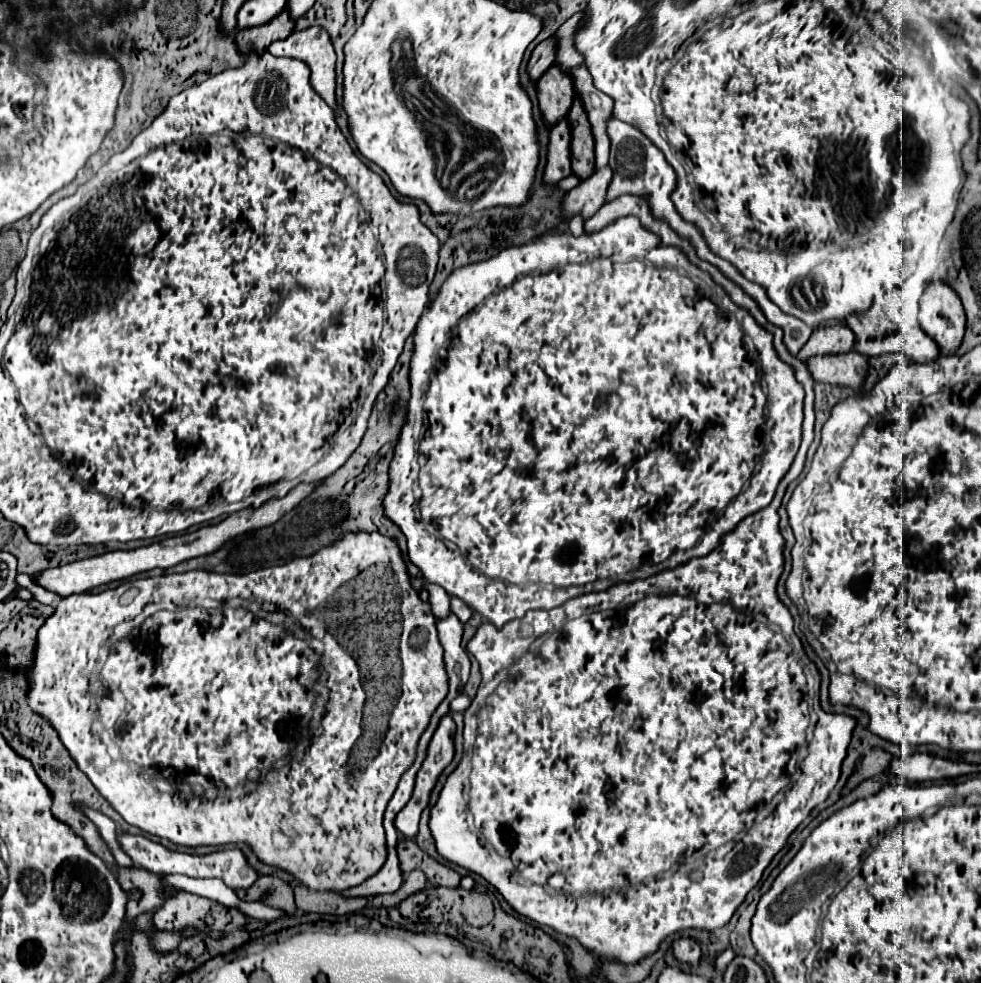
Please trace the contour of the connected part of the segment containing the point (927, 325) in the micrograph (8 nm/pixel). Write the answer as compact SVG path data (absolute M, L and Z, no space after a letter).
M933 280L919 302L919 324L939 348L955 352L965 332L965 312L961 300L949 284Z

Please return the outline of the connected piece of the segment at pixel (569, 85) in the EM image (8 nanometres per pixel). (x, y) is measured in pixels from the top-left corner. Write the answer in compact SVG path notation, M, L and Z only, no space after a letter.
M551 66L539 80L539 106L543 118L553 126L561 116L565 116L573 104L573 78L561 70L561 66Z

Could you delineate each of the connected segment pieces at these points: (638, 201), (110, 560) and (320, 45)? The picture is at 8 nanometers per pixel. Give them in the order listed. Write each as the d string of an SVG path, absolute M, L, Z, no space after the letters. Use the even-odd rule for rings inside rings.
M623 194L623 196L621 196L621 198L615 198L615 200L613 200L613 202L607 202L607 204L605 204L605 206L603 206L603 208L601 208L601 210L599 210L599 212L597 212L597 214L595 214L595 216L591 216L591 218L589 218L589 220L585 220L585 232L593 232L593 230L601 230L601 228L605 228L605 226L607 226L607 224L611 224L611 222L615 222L615 220L617 220L617 218L621 218L621 216L629 216L629 214L633 214L633 216L637 216L637 218L639 218L639 220L641 220L641 224L643 224L643 226L645 226L645 228L649 228L649 230L651 230L651 232L655 232L655 234L657 234L657 236L659 236L659 238L661 238L661 242L663 242L663 244L665 244L665 246L679 246L679 248L681 248L681 250L683 250L683 252L685 252L685 254L687 254L687 256L689 256L689 260L691 260L691 262L693 262L693 264L697 264L697 266L699 266L699 268L701 268L701 270L705 270L705 272L709 272L709 274L711 274L711 276L713 276L713 280L715 280L715 282L717 282L717 284L721 284L721 286L723 286L723 288L725 288L725 290L727 290L727 292L729 292L729 296L731 296L731 300L733 300L733 302L735 302L735 304L737 304L737 306L741 306L741 308L747 308L747 310L749 310L749 312L751 312L751 314L753 314L753 318L755 318L755 320L757 320L757 322L759 322L759 324L761 324L761 326L763 326L763 328L765 328L765 330L769 330L769 332L771 332L771 334L773 334L773 336L775 336L775 350L777 350L777 354L779 354L779 358L781 358L781 360L783 360L783 362L787 362L787 364L791 364L791 366L793 366L793 368L795 368L795 370L797 370L797 382L799 382L799 384L801 384L801 386L803 386L803 390L805 390L805 420L803 420L803 440L801 440L801 448L799 448L799 452L797 452L797 458L795 458L795 460L793 460L793 466L791 466L791 468L789 468L789 474L785 474L785 478L783 478L783 480L781 480L781 486L779 486L779 488L777 488L777 494L775 494L775 498L773 498L773 502L771 502L771 506L767 506L767 508L765 508L765 510L759 510L759 512L757 512L757 514L751 514L751 516L747 516L747 518L745 518L745 520L741 520L741 522L739 522L739 526L737 526L737 528L735 528L735 532L731 532L731 534L727 534L727 536L725 536L725 538L723 538L723 542L721 542L721 544L719 544L719 546L717 546L717 548L715 548L715 550L713 550L713 552L711 552L711 554L709 554L709 556L705 556L705 558L695 558L695 560L691 560L691 562L687 562L687 564L681 564L681 566L677 566L677 568L674 568L674 572L673 572L673 570L671 570L671 572L661 572L661 574L657 574L657 576L651 576L651 578L647 578L647 580L637 580L637 582L631 582L631 584L619 584L619 586L613 586L613 588L611 588L611 590L607 590L607 592L599 592L599 594L587 594L587 596L579 596L579 598L573 598L573 600L569 600L569 602L567 602L567 604L565 604L565 606L561 606L561 608L555 608L555 610L553 610L553 612L549 612L549 610L547 610L547 612L543 612L543 614L541 614L541 612L539 612L539 614L537 614L537 612L529 612L529 614L527 614L527 616L525 616L525 618L521 618L521 620L513 620L513 622L507 622L507 624L531 624L531 626L533 626L533 636L525 636L525 644L529 644L529 638L531 638L531 640L535 640L535 638L539 638L539 636L545 636L545 634L549 634L549 632L553 632L553 630L555 630L555 628L559 628L559 624L561 624L561 622L565 622L565 618L563 618L563 610L579 610L579 608L585 608L585 610L589 610L589 612L593 612L593 610L603 610L603 612L593 612L593 614L583 614L583 616L579 616L579 618L571 618L571 620L567 620L567 622L565 622L565 626L563 626L563 630L561 630L561 632L553 632L553 634L549 634L549 636L545 636L545 640L543 640L543 648L541 648L541 650L539 650L539 652L537 652L537 654L529 654L529 652L527 652L527 654L525 654L525 656L523 656L523 658L521 658L521 660L517 660L517 662L515 662L515 660L513 660L513 662L511 662L511 664L507 664L507 666L509 666L509 668L507 668L507 666L501 666L501 664L503 664L503 662L501 662L501 658L503 658L503 656L501 656L501 652L503 652L503 646L507 646L507 644L509 644L509 646L511 646L511 642L505 642L505 638L499 638L499 636L497 636L497 638L495 638L495 632L493 632L493 630L495 630L495 626L493 626L493 624L491 624L491 622L485 622L485 624L481 624L481 626L479 626L479 628L477 628L477 634L475 634L475 636L473 636L473 638L471 638L471 642L469 642L469 646L467 646L467 648L469 648L469 652L471 652L471 654L473 654L473 656L475 656L475 658L477 658L477 662L479 662L479 666L481 666L481 674L483 674L483 680L481 680L481 686L479 686L479 694L477 694L477 696L479 696L479 698L481 698L481 696L489 696L489 694L491 694L491 692L493 692L493 690L495 690L495 688L497 688L497 690L495 690L495 692L493 692L493 694L491 694L491 696L489 696L489 698L487 698L487 700L485 700L485 706L483 706L483 708L481 708L481 712L479 712L479 706L477 706L477 704L479 704L479 702L477 702L477 700L473 700L473 706L471 706L471 708L469 708L469 710L467 710L467 716L471 716L471 718L465 718L465 758L463 758L463 764L461 764L461 768L457 768L457 770L455 770L455 772L453 772L453 774L451 774L451 776L449 776L449 778L447 778L447 782L445 782L445 786L443 786L443 788L451 788L451 790L455 790L455 792L451 792L451 790L449 790L449 792L447 792L447 790L443 790L443 792L441 792L441 796L439 796L439 800L437 800L437 804L435 804L435 806L433 806L433 810L431 810L431 820L429 820L429 826L431 826L431 832L433 832L433 838L435 838L435 846L437 846L437 852L439 852L439 854L441 854L441 856L445 856L445 858L447 858L447 860L449 860L449 862L453 862L453 864L457 864L457 866L461 866L461 868L465 868L465 870L469 870L469 872L475 872L475 874L479 874L479 876L483 876L483 878L485 878L485 880L487 880L487 882L489 882L489 884L493 884L493 886L495 886L495 888L497 888L497 890L499 890L499 892L501 892L501 882L509 882L509 886L513 886L513 894L517 894L517 898L527 898L527 888L531 888L531 886L541 886L541 892L543 892L543 890L545 890L545 892L549 892L549 888L543 888L543 884L549 884L549 886L551 886L551 888L553 888L553 890L555 890L555 892L553 892L553 894L557 894L557 898L541 898L541 902L529 902L529 898L527 898L527 902L509 902L509 904L511 904L511 906L513 906L513 908L515 908L515 910L517 910L517 912L519 912L519 914L521 914L521 916L527 916L527 918L529 918L529 920L533 920L533 922L537 922L537 924L545 924L545 926L551 926L551 928L553 928L553 930L557 930L557 932L561 932L561 934L567 934L567 936L573 936L573 938L577 938L577 940L579 940L579 942L581 942L581 944L583 944L583 946L585 946L585 948L587 948L587 950L589 950L589 952L595 952L595 954L597 954L597 956L605 956L605 958L613 958L613 960L619 960L619 962L623 962L623 964L635 964L635 962L639 962L639 960L641 960L641 958L643 958L643 956L649 956L649 954L653 954L653 952L655 952L655 950L657 950L657 948L659 948L659 944L661 944L661 940L663 940L663 938L665 938L665 936L669 936L669 934L675 934L675 932L681 932L681 930L685 930L685 928L705 928L705 930L717 930L717 928L721 928L721 926L725 926L725 924L727 924L727 922L729 922L729 920L731 920L731 916L733 916L733 912L735 912L735 910L737 910L737 906L739 906L739 904L741 904L741 902L743 902L743 900L745 900L745 896L747 896L747 892L749 892L749 890L751 890L751 888L753 888L753 886L757 886L757 882L759 882L759 880L761 880L761 876L763 876L763 870L765 870L765 868L767 868L767 866L769 866L769 862L771 862L771 860L773 860L773 856L775 856L775 854L777 854L777 852L779 852L779 850L781 850L781 848L783 848L783 846L785 846L785 842L787 842L787 838L789 838L789 836L791 836L791 832L793 832L793 831L794 831L794 830L795 830L795 829L796 829L796 828L797 828L797 826L799 826L799 824L801 824L801 822L803 822L803 820L805 820L805 818L807 818L807 816L809 816L809 814L811 814L811 810L813 810L813 808L815 808L815 806L817 806L817 804L821 804L821 802L823 802L823 800L825 800L825 798L827 798L827 796L829 796L829 792L831 792L831 790L833 790L833 788L835 788L835 784L837 784L837 780L839 780L839 774L841 774L841 762L843 762L843 758L845 758L845 756L847 756L847 746L849 746L849 740L851 740L851 732L853 732L853 728L855 728L855 720L853 720L853 718L849 718L849 716L845 716L845 714L827 714L827 712L823 712L823 710L821 710L821 706L820 706L820 701L819 701L819 689L820 689L820 683L821 683L821 676L820 676L820 674L819 674L819 672L818 672L818 671L817 671L817 669L816 669L816 668L815 668L815 667L814 667L814 666L812 666L812 663L810 663L810 664L809 664L809 665L807 665L807 666L806 666L806 667L805 667L805 671L806 671L806 676L805 676L805 674L803 674L803 668L801 668L801 664L799 664L799 662L797 662L797 660L795 660L795 658L793 658L793 656L791 656L791 646L789 646L789 644L787 644L787 642L785 642L785 638L783 638L783 634L784 634L784 635L785 635L785 636L786 636L786 637L791 637L791 636L792 636L792 635L794 635L794 634L795 634L795 633L794 633L794 628L793 628L793 627L794 627L794 619L793 619L793 618L791 618L791 614L789 614L789 610L787 610L787 608L785 608L785 606L783 606L783 604L781 604L781 602L779 602L779 598L777 598L777 592L775 592L775 584L777 584L777 580L779 580L779 576L781 576L781 572L783 572L783 566L769 566L769 562L783 562L783 536L781 536L781 532L779 532L779 526L777 526L777 524L779 524L779 514L777 514L777 510L779 510L779 506L781 506L781 500L783 500L783 494L785 494L785 490L787 490L787 486L789 486L789 484L791 484L791 482L793 482L793 480L795 480L795 478L797 478L797 476L799 476L799 474L801 474L801 470L803 470L803 464L805 464L805 454L807 454L807 448L809 448L809 444L811 444L811 442L813 442L813 422L815 422L815 412L813 412L813 384L815 384L815 382L813 382L813 376L811 376L811 374L809 374L809 370L807 370L807 364L805 364L805 362L801 362L801 360L799 360L799 358L797 358L797 356L793 356L793 354L789 354L789 350L787 350L787 346L785 346L785 344L783 344L783 330L781 330L781 328L779 328L779 326L775 326L775 324L771 324L771 322L769 322L769 320L767 320L767 318L765 318L765 314L761 314L761 308L759 308L759 306L757 306L757 302L753 302L753 298L749 298L749 294L745 294L745 292L743 292L743 290L741 290L741 288L739 288L739 286L737 286L737 284L735 284L735 282L729 282L729 278L725 278L725 276L723 276L723 274L721 274L721 270L717 270L717 268L715 268L715 266L711 266L711 264L709 264L709 262L705 262L705 260L701 260L701 258L697 258L697 252L695 252L695 248L693 248L693 244L691 244L691 242L689 242L689 240L687 240L687 238L683 238L683 236L679 236L679 234L677 234L677 232L675 232L675 230L673 230L673 228L671 228L671 226L669 226L669 224L667 224L667 222L665 222L665 220L659 220L659 218L653 218L653 214L651 214L651 210L649 210L649 204L647 204L647 202L645 202L645 198L637 198L637 196L633 196L633 194ZM637 594L639 594L639 596L641 596L641 600L637 600L637 602L633 602L633 604L627 604L627 606L625 606L625 602L631 602L631 600L633 600L633 596L637 596ZM689 595L690 595L690 596L693 596L693 597L694 597L694 598L696 598L696 601L697 601L697 602L699 602L699 604L721 604L721 602L729 602L729 604L731 604L731 606L735 606L735 608L739 608L739 610L751 610L751 612L761 612L761 614L765 614L765 618L767 618L767 622L768 622L768 624L769 624L769 625L770 625L770 627L771 627L771 628L774 628L774 630L775 630L775 628L776 628L776 627L777 627L777 628L780 628L780 629L781 629L781 630L782 630L782 633L783 633L783 634L781 634L781 632L773 632L773 630L769 630L769 628L767 628L767 626L765 626L765 624L763 624L763 622L757 622L757 620L755 620L755 618L677 618L677 596L689 596ZM806 677L807 677L807 688L808 688L808 687L810 687L810 688L812 688L812 689L814 689L814 692L813 692L813 695L811 695L811 696L810 696L810 697L811 697L811 698L809 698L809 696L808 696L808 694L807 694L807 693L806 693ZM812 708L813 708L813 710L815 710L815 712L817 712L817 714L819 714L819 720L817 720L817 724L815 724L815 736L813 736L813 740L811 740L811 744L809 744L809 754L807 754L807 758L805 758L805 760L803 760L803 764L801 764L801 776L799 776L799 780L797 780L797 782L795 782L795 784L793 784L793 786L791 786L791 788L789 788L789 790L787 790L787 792L785 792L785 798L783 798L783 800L781 800L781 802L779 802L779 804L777 804L777 808L775 808L775 810L773 810L773 814L771 814L771 816L769 816L769 818L765 818L765 820L761 820L761 822L755 822L755 818L757 818L757 810L759 810L759 806L761 806L761 804L769 804L769 802L771 802L771 800L773 800L773 796L775 796L775 794L777 794L777 792L781 792L781 790L783 790L783 788L785 788L785 786L787 786L787 784L789 784L789 776L791 776L791 774L793 774L793 772L795 772L795 764L797 764L797 758L795 758L795 756L797 756L797 750L799 750L799 746L801 746L801 744L803 744L803 742L805 742L805 728L807 728L807 726L809 726L809 724L810 724L810 720L811 720L811 711L812 711ZM817 734L831 734L831 736L827 736L827 738L831 738L831 778L829 778L829 776L827 776L827 778L825 778L825 784L823 784L823 782L821 782L821 776L819 776L819 780L817 780ZM474 831L479 831L479 832L481 832L481 836L483 836L483 838L485 838L485 840L489 840L489 842L491 842L491 844L493 844L493 846L495 846L495 850L497 850L497 852L499 852L499 856L509 856L509 858L511 858L511 860L513 860L513 862L515 862L515 866L517 866L517 868L516 868L516 869L514 869L514 870L513 870L513 869L511 869L511 864L507 864L507 860L505 860L505 858L491 858L491 856L489 856L489 850L485 850L485 848L487 848L487 846L485 846L485 842L483 842L483 840L481 840L481 838L479 838L479 836L477 836L477 834L475 834L475 832L474 832ZM741 832L745 832L745 834L743 834L743 836L741 836L741 838L739 838L739 840L735 840L735 842L731 842L731 840L733 840L733 838L735 838L735 836L737 836L737 834L741 834ZM729 842L731 842L731 846L729 846L729 850L727 850L727 852L725 852L725 854L719 854L719 856L715 856L715 854L717 854L717 852L715 852L715 850L717 850L717 848L721 848L721 846L727 846L727 844L729 844ZM705 856L707 856L707 858L711 858L711 856L715 856L715 860L713 860L713 862L709 862L709 860L707 860L707 862L705 862L705 860L703 860L703 858L705 858ZM518 870L519 870L519 872L521 872L521 874L523 874L523 878L527 878L527 880L529 880L529 882L531 882L531 886L527 886L527 884L521 884L521 882L519 882L519 878L517 878L517 872L518 872Z
M311 482L311 484L299 484L295 486L285 498L273 498L271 502L265 502L261 508L253 510L253 508L245 508L245 510L239 510L231 516L227 516L223 522L215 524L215 526L203 526L199 528L197 532L191 532L191 534L183 534L183 536L173 536L173 538L167 538L163 542L155 542L151 546L143 546L143 548L137 548L137 550L129 550L129 552L123 552L123 550L117 550L117 552L107 552L103 556L95 556L95 558L85 558L85 560L77 560L73 564L65 564L65 566L59 566L59 568L49 568L49 570L43 570L41 574L35 574L33 576L33 582L39 584L41 588L49 590L49 592L55 592L59 594L61 598L67 598L71 594L85 594L85 592L91 592L93 588L101 586L101 584L109 584L109 582L115 582L115 580L125 580L133 574L139 574L139 572L147 572L147 570L153 570L153 568L161 568L161 570L167 570L183 560L189 560L189 558L197 558L197 556L205 556L217 548L221 548L223 542L227 542L229 538L235 538L237 534L243 534L245 530L255 530L259 526L271 526L273 522L277 522L285 512L289 512L293 506L297 506L297 502L301 502L315 486L317 482Z
M321 26L293 32L285 40L277 40L267 48L271 54L299 58L311 68L311 84L335 108L335 50L327 30Z

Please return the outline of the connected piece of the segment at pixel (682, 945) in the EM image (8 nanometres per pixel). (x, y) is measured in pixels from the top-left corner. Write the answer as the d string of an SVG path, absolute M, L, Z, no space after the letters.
M677 938L673 942L673 954L677 960L693 964L693 962L699 962L701 948L699 948L697 940L693 940L693 938Z

